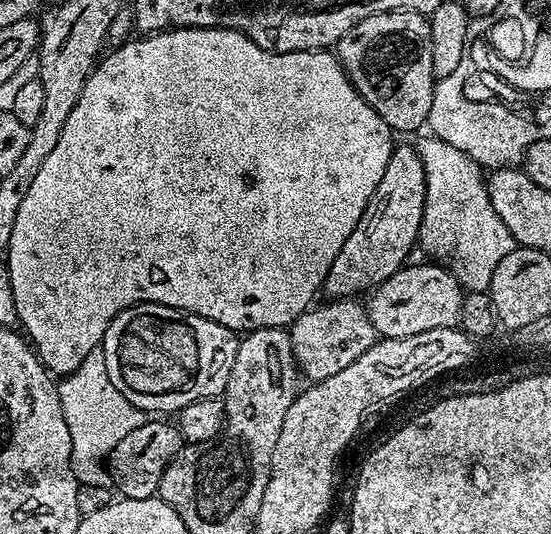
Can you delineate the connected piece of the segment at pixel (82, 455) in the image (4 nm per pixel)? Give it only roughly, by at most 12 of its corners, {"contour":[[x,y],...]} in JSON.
{"contour":[[102,349],[58,379],[80,486],[111,486],[107,457],[149,420]]}

